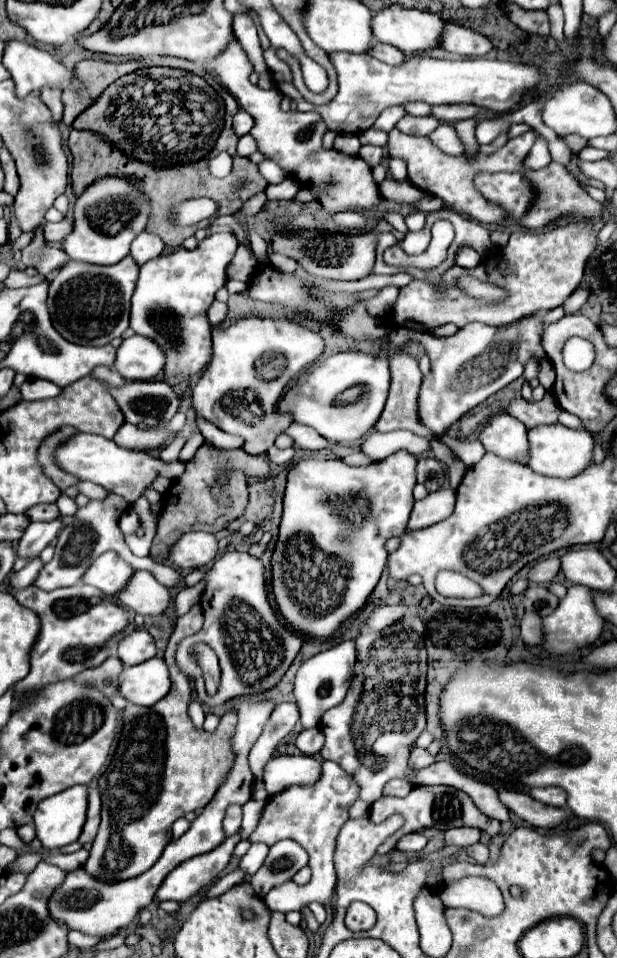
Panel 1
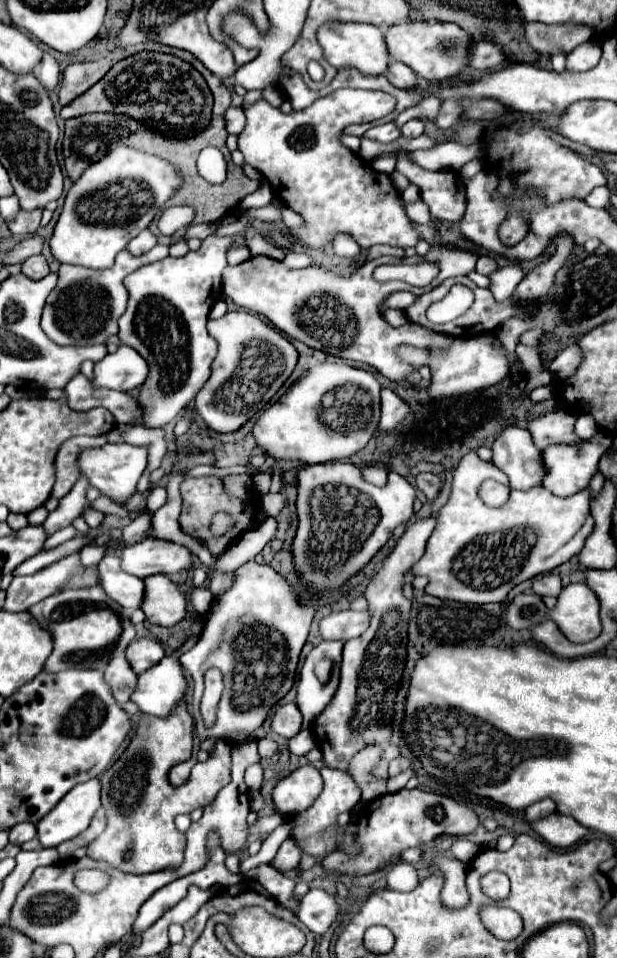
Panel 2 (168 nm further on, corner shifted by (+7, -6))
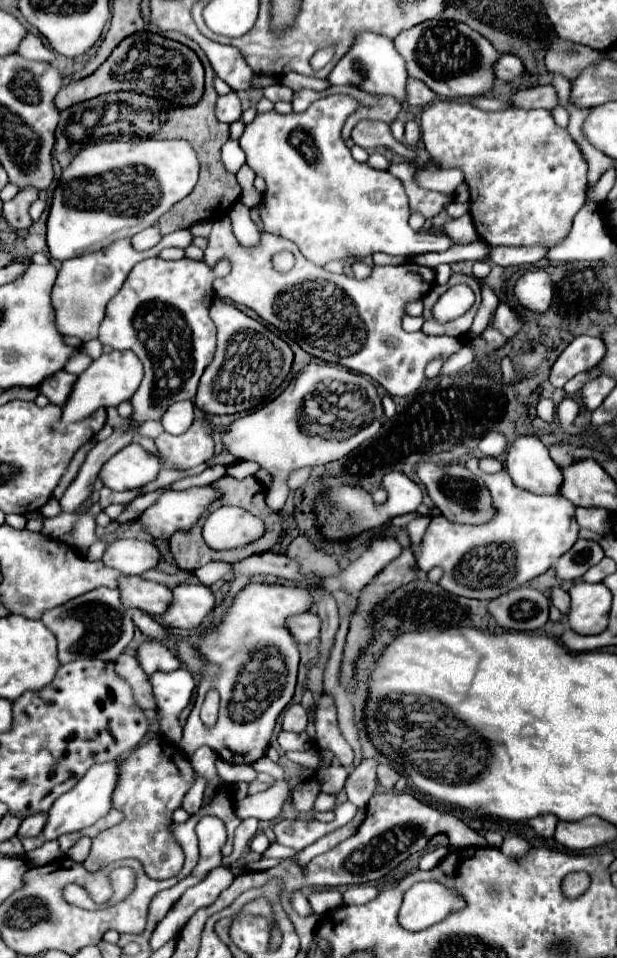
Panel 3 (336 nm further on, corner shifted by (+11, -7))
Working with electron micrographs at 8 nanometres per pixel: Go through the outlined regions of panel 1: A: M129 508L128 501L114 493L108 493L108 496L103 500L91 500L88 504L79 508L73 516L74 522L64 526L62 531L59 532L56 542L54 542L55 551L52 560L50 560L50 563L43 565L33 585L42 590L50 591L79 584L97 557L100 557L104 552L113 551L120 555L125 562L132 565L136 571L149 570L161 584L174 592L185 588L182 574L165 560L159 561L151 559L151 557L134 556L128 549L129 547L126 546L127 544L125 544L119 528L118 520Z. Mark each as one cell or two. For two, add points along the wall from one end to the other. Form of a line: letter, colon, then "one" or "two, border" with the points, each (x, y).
A: one

